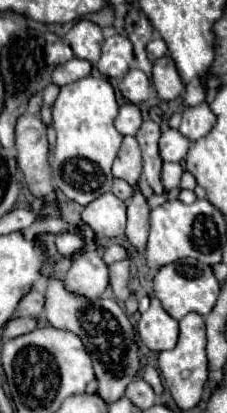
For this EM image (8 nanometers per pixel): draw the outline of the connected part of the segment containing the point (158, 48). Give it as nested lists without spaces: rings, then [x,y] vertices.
[[[155,39],[155,41],[147,43],[147,57],[149,57],[149,61],[155,61],[155,59],[163,57],[165,51],[167,51],[167,45],[165,45],[163,39]]]

